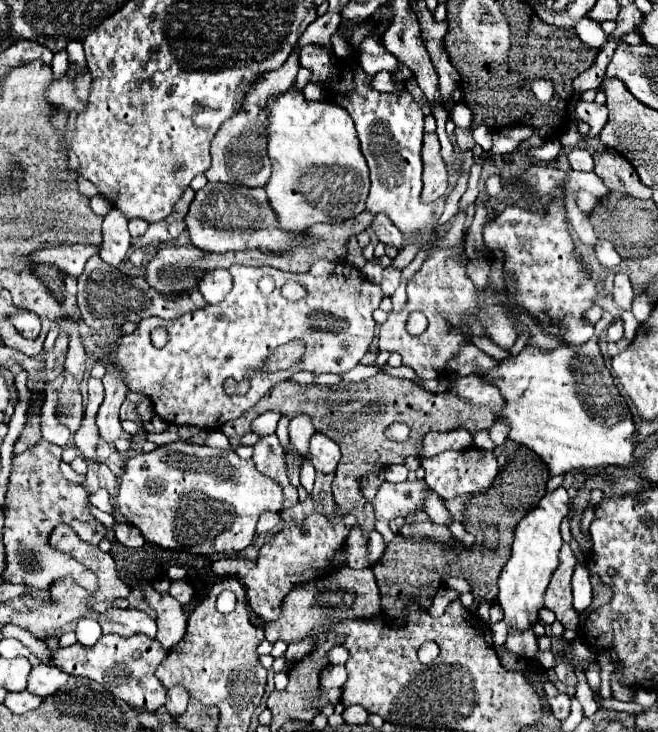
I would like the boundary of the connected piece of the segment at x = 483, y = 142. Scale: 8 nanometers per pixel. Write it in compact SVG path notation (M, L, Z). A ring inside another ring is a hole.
M481 125L475 128L472 133L476 144L480 145L486 153L490 152L493 130L487 126Z

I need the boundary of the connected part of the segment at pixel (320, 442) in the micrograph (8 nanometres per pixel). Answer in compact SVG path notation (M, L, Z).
M316 432L310 440L310 454L306 456L312 460L316 470L330 474L335 472L340 462L340 446L320 432Z

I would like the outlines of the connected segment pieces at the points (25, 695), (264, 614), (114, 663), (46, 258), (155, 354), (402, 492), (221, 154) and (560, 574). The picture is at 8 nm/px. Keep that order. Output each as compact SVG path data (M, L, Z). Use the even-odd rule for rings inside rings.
M28 690L20 692L20 694L6 694L4 704L14 712L14 714L24 714L30 710L36 710L42 704L42 698L36 694L30 694Z
M314 508L312 514L300 526L286 526L280 532L268 536L266 544L260 548L260 556L256 562L244 558L226 558L212 562L214 572L220 578L234 576L246 586L246 594L250 608L264 620L278 618L280 604L288 590L300 582L308 582L314 578L322 578L328 574L328 562L332 560L336 548L346 540L350 530L356 526L354 514L332 516L322 514L320 508Z
M102 634L94 646L82 646L80 642L76 642L68 648L58 648L52 652L54 664L60 670L72 676L86 676L90 680L96 680L116 698L122 698L130 706L146 710L158 710L166 702L166 688L154 676L154 670L166 656L168 652L162 648L162 644L144 634L134 634L128 638L118 634Z
M76 244L76 246L42 246L34 250L28 260L34 264L52 264L58 270L78 276L84 270L86 260L96 254L100 248L98 246L86 246L86 244Z
M316 260L308 272L304 274L294 274L294 280L306 290L306 296L300 300L288 300L282 296L282 286L290 278L290 274L276 270L272 266L242 266L242 264L232 264L230 274L234 278L234 288L216 306L208 306L204 310L184 314L176 320L160 320L160 318L146 318L138 324L136 332L130 336L122 336L122 342L118 346L118 366L124 370L126 380L130 390L144 392L152 398L156 414L170 422L170 424L192 424L198 428L220 428L228 420L238 418L242 412L250 410L274 384L288 380L292 374L300 370L308 372L332 372L332 374L344 374L352 370L362 356L370 350L370 344L374 340L374 330L376 322L372 318L372 312L380 306L384 294L380 286L372 284L362 276L362 272L346 264L344 260ZM164 328L168 332L168 342L164 348L156 348L150 340L152 330ZM290 340L302 340L306 344L304 356L290 366L288 370L278 370L278 372L262 372L262 374L250 374L250 392L244 396L238 394L226 394L224 382L226 378L242 380L248 370L258 370L268 354L276 350L278 346L290 342Z
M406 480L400 484L384 482L372 500L378 520L394 520L396 516L406 516L412 510L422 508L426 484L422 480Z
M240 110L232 120L226 120L212 140L212 166L206 170L210 182L236 182L248 188L260 188L270 178L270 160L266 154L266 110Z
M568 542L560 548L560 566L554 572L544 596L544 607L556 614L556 620L562 622L568 630L578 630L578 612L572 606L572 572L576 566L576 556Z

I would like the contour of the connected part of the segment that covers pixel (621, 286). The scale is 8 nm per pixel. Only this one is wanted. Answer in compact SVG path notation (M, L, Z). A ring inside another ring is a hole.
M624 272L616 274L614 278L614 304L620 310L632 310L632 302L634 302L634 292L630 286L630 280Z

